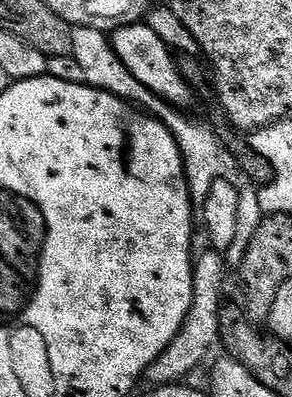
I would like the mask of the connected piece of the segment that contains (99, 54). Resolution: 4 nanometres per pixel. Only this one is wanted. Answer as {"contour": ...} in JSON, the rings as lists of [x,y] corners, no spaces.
{"contour":[[[75,27],[71,33],[71,49],[75,61],[79,61],[79,66],[83,69],[85,82],[90,87],[118,95],[120,99],[134,105],[140,105],[169,130],[171,137],[175,137],[175,145],[179,145],[179,153],[185,162],[185,176],[189,182],[189,196],[193,202],[194,212],[204,212],[207,193],[211,193],[211,185],[215,185],[215,181],[222,178],[223,175],[223,171],[221,171],[223,146],[208,122],[192,123],[185,116],[184,110],[166,103],[151,89],[147,89],[147,85],[140,83],[127,69],[127,65],[123,65],[123,61],[119,61],[110,36],[106,32],[99,29]]]}

